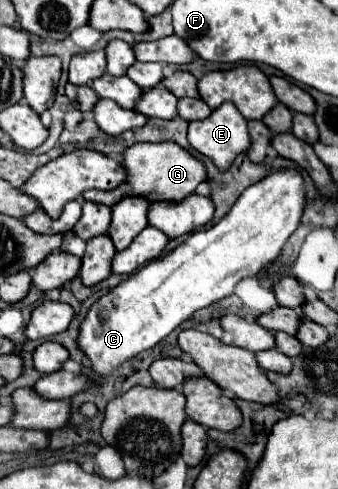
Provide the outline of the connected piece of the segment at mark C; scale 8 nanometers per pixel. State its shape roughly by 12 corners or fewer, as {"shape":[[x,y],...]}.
{"shape":[[273,170],[215,226],[99,298],[99,378],[273,264],[305,210]]}

